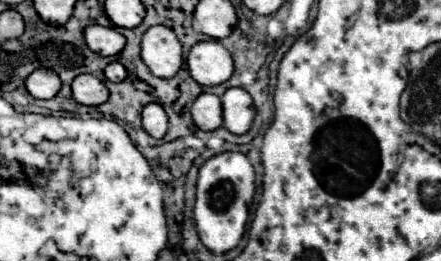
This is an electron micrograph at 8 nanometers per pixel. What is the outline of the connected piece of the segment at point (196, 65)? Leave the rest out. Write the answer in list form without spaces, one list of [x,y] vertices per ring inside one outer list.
[[[218,40],[198,42],[192,46],[188,54],[188,68],[192,78],[202,86],[222,84],[230,80],[234,72],[232,56]]]

